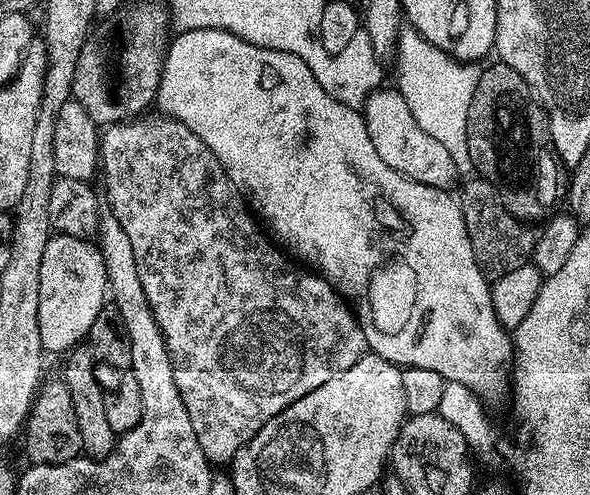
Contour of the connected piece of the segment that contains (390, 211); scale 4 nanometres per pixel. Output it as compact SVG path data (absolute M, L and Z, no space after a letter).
M187 28L177 35L169 41L165 51L166 61L162 63L162 77L156 93L157 111L188 126L188 130L192 130L192 134L196 134L196 138L200 138L200 142L204 142L204 146L208 146L208 150L212 150L214 157L221 162L231 185L241 195L242 192L246 195L253 215L265 225L269 235L291 257L299 261L306 260L302 262L349 301L358 317L358 325L362 328L367 349L401 369L434 370L447 382L464 385L486 402L504 395L505 392L507 395L508 369L514 359L514 341L511 333L498 321L498 315L492 306L491 285L473 256L472 242L469 241L459 201L453 195L450 197L451 193L447 189L424 186L392 170L392 166L388 166L388 162L384 162L384 158L376 154L376 146L372 146L372 138L368 138L363 113L357 108L349 108L346 104L336 102L336 98L332 98L329 91L322 88L320 82L316 82L312 70L308 70L308 66L300 62L300 58L287 52L249 44L223 28Z

